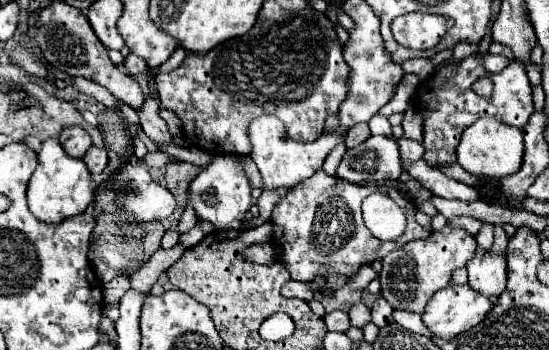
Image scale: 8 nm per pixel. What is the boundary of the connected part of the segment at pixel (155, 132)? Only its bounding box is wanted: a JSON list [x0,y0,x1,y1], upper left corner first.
[137,98,173,144]

